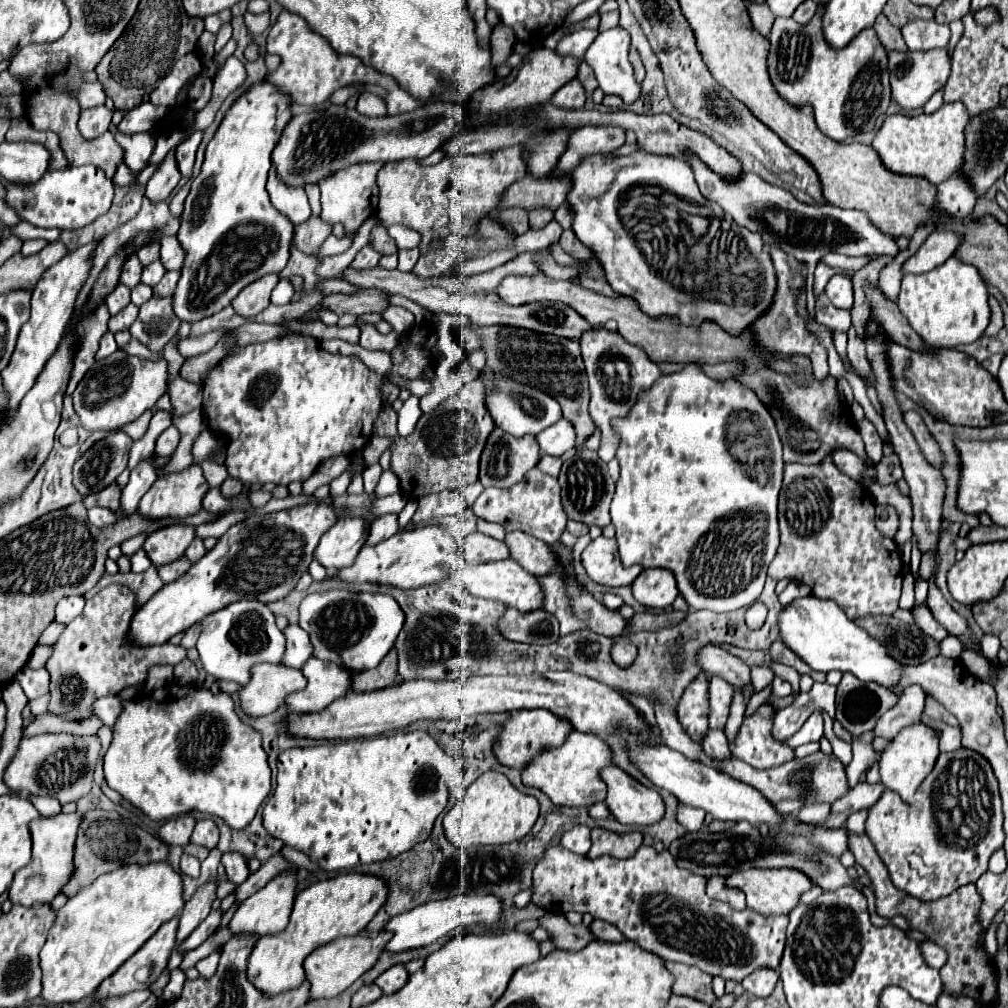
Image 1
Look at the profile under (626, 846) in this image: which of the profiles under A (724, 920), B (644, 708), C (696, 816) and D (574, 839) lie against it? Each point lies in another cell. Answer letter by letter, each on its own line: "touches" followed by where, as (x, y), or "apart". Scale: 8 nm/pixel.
A: touches (613, 856)
B: apart
C: apart
D: touches (591, 842)

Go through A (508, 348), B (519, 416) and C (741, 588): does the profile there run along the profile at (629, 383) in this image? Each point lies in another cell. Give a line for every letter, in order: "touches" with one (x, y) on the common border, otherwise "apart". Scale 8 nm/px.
A: touches (587, 387)
B: apart
C: touches (629, 413)

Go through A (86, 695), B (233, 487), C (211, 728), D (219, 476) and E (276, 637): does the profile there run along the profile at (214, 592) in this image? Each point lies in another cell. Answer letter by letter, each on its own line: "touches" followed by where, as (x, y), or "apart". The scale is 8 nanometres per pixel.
A: touches (137, 644)
B: apart
C: apart
D: apart
E: touches (231, 602)

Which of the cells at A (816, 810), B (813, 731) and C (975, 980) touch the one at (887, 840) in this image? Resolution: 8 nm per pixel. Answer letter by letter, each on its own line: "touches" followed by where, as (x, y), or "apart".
A: apart
B: apart
C: touches (899, 888)

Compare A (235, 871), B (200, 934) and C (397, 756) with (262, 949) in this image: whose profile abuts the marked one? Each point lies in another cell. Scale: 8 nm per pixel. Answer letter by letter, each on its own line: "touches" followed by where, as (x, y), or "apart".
A: apart
B: apart
C: touches (342, 870)

